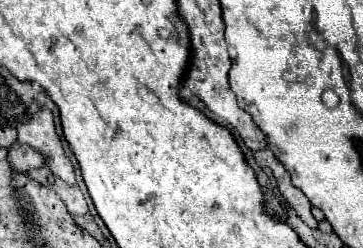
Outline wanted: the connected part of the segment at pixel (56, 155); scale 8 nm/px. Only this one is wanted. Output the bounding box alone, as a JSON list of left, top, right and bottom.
[17,109,75,185]

